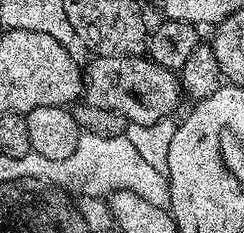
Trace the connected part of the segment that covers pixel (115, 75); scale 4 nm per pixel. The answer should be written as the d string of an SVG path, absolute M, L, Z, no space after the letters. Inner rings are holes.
M146 55L95 56L83 76L82 99L94 108L113 110L132 124L149 124L172 115L181 101L179 77L165 66L157 66Z

